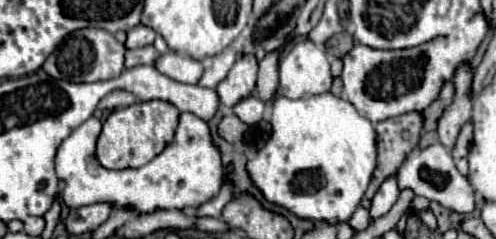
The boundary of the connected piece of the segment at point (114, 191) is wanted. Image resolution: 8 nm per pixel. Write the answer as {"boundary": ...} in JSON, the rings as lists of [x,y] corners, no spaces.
{"boundary":[[[179,113],[179,125],[173,141],[147,165],[123,171],[109,171],[97,163],[95,141],[101,130],[102,122],[97,117],[90,117],[71,131],[55,156],[57,177],[65,183],[61,199],[71,209],[101,201],[113,203],[115,207],[135,207],[141,213],[151,213],[157,209],[195,209],[219,193],[223,177],[221,157],[219,149],[211,143],[209,127],[203,119],[191,113]]]}

